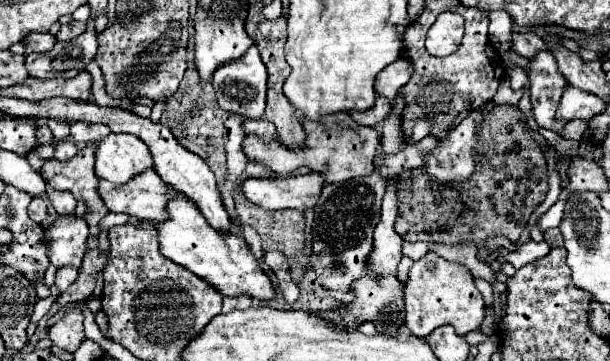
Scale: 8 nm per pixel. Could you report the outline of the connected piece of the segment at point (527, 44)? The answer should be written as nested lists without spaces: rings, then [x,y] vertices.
[[[517,31],[511,33],[511,47],[515,53],[523,57],[533,57],[537,51],[547,49],[545,41],[535,33],[517,33]]]

